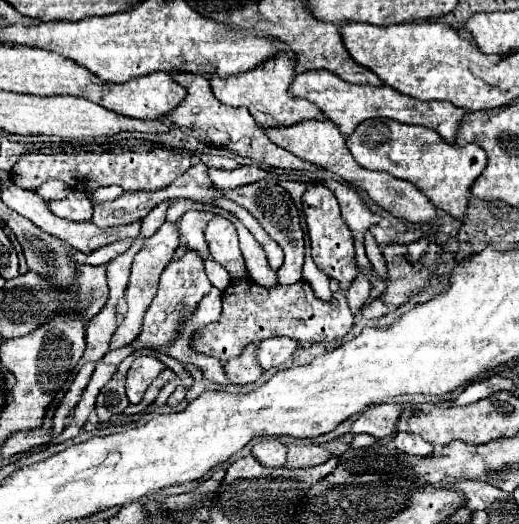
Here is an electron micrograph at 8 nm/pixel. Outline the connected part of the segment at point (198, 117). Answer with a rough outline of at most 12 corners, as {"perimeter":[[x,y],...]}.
{"perimeter":[[169,71],[187,95],[167,119],[267,167],[317,171],[253,115],[215,99],[207,77]]}

